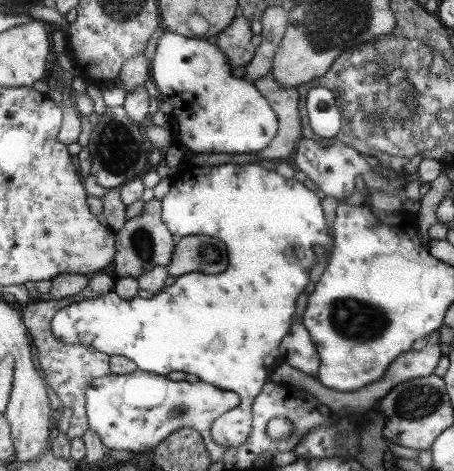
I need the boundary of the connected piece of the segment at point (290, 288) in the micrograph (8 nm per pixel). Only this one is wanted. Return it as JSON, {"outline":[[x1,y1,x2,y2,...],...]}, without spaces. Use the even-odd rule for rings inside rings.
{"outline":[[237,163,237,165,217,165,217,167,192,167,190,170,181,168,179,173,172,179,169,190,161,199,160,217,168,230,179,238,203,234,216,237,219,241,224,242,228,252,228,267,225,268,225,271,215,275,185,273,184,276,176,277,173,284,164,286,160,292,153,294,149,299,137,295,131,299,125,299,111,290,109,293,105,293,104,296,77,300,76,303,69,304,56,313,51,321,52,330,57,339,61,339,61,342,65,344,87,345,93,347,93,350,107,354,109,357,117,355,129,358,129,361,135,362,139,371,155,373,157,376,166,376,172,371,183,372,184,374,194,375,205,384,217,386,221,390,228,390,233,394,239,395,240,403,235,408,217,417,211,428,209,428,210,440,215,441,217,446,237,448,241,446,241,443,245,443,247,436,251,433,252,403,255,397,260,394,261,389,266,383,265,377,267,377,267,373,271,374,273,363,279,357,280,351,277,351,277,345,280,345,279,341,283,340,288,333,287,329,291,328,291,317,295,314,295,311,293,311,295,297,303,291,303,287,307,283,311,283,309,281,309,271,315,265,313,247,315,245,329,245,329,237,327,237,321,205,319,205,319,199,309,189,305,189,299,181,293,178,283,179,281,175,277,175,273,170,265,171,265,169,261,169,259,164,243,163,239,165]]}

